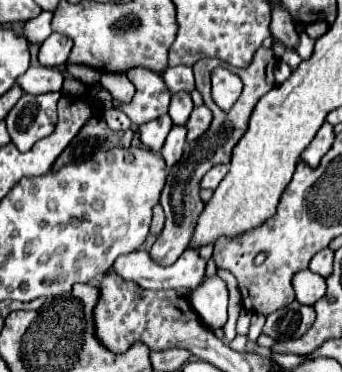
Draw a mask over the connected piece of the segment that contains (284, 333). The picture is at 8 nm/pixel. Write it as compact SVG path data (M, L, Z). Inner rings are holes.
M292 301L292 305L278 309L276 313L266 317L264 333L270 335L272 339L294 339L302 337L312 327L314 321L316 321L314 307Z

